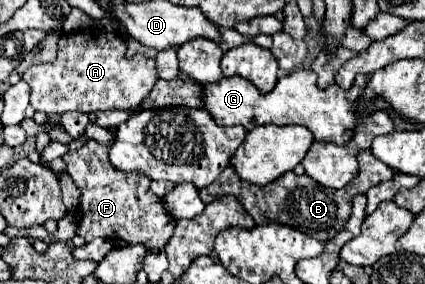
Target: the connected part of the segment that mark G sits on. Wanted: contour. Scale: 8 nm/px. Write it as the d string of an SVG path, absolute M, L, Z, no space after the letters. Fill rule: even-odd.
M300 69L300 71L292 71L290 75L286 77L280 77L276 81L276 87L262 95L248 79L242 79L242 77L224 77L222 81L218 83L212 83L212 85L206 85L204 87L204 107L212 113L214 121L220 125L220 127L228 127L228 125L242 125L246 127L246 131L252 131L254 127L258 125L266 125L266 123L274 123L274 125L304 125L308 127L314 137L318 141L334 141L334 143L346 143L352 139L352 133L356 129L356 123L360 121L358 119L358 111L356 107L360 105L358 99L362 94L362 85L353 84L350 89L344 91L340 85L330 85L328 89L320 89L316 85L316 77L314 77L314 71L312 69Z

